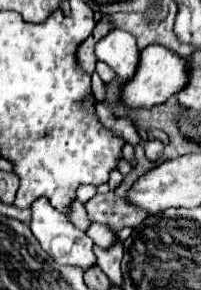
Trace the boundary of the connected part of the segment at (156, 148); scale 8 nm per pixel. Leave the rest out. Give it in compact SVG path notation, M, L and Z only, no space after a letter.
M146 141L144 143L144 149L146 149L146 157L148 157L148 161L156 161L156 159L160 159L162 157L162 151L164 151L164 143L160 143L160 141Z

